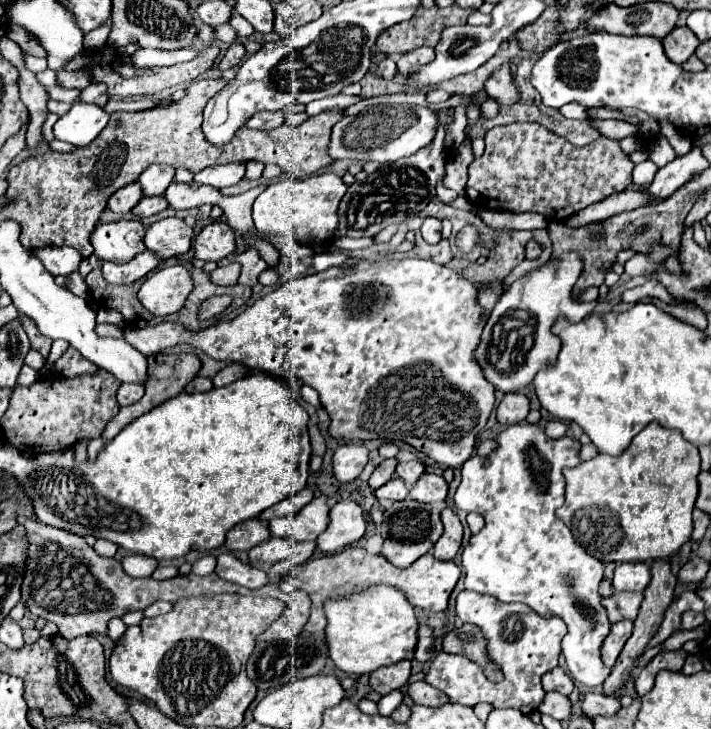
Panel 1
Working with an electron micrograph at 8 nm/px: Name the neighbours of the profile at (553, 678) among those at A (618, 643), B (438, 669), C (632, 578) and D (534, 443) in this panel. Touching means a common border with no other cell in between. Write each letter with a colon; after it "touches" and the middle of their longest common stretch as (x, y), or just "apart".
A: apart
B: touches (541, 678)
C: apart
D: touches (571, 677)

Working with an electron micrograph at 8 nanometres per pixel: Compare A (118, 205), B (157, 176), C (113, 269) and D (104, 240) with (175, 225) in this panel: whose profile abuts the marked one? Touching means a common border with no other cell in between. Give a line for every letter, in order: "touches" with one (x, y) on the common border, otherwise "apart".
A: apart
B: apart
C: touches (155, 254)
D: touches (143, 238)

